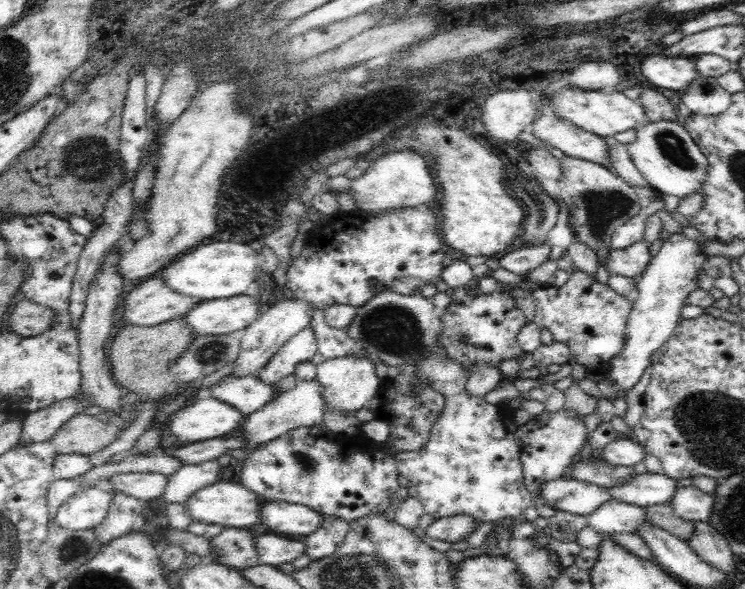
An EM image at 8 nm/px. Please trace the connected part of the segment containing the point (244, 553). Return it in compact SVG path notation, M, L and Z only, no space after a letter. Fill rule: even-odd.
M224 528L220 534L208 540L211 557L204 559L204 562L235 569L256 566L259 562L254 540L247 529Z

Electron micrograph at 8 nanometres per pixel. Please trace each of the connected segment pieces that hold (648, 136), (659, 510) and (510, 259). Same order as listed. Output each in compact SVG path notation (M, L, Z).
M680 121L645 122L635 131L636 138L626 144L626 150L649 187L680 199L699 192L706 182L708 161Z
M669 502L644 506L642 509L644 509L646 520L662 531L666 531L683 541L686 541L688 536L692 536L692 530L694 530L693 521L687 521L672 515L672 507L670 507Z
M546 241L541 245L522 247L521 250L505 253L498 258L499 267L514 272L514 274L526 274L528 270L540 266L547 260L550 254L550 243Z

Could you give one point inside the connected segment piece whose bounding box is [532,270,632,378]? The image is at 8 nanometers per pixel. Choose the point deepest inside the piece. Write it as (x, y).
(588, 317)

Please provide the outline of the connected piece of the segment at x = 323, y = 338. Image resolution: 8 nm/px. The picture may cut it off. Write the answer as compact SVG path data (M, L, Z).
M317 308L313 311L310 327L316 338L317 353L320 353L326 360L344 356L358 357L364 354L361 344L351 340L346 329L334 328L326 323L322 309Z

